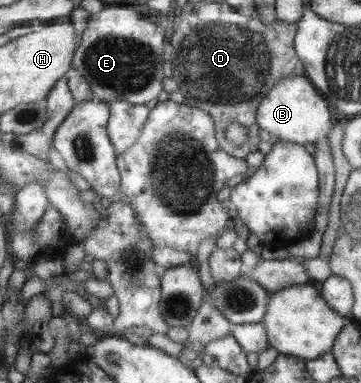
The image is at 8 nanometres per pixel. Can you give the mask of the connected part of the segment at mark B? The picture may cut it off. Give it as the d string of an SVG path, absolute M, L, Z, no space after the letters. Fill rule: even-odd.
M293 75L279 79L271 91L259 101L257 126L267 130L277 141L292 142L301 146L316 144L328 137L338 121L331 113L329 102L319 93L306 75Z

